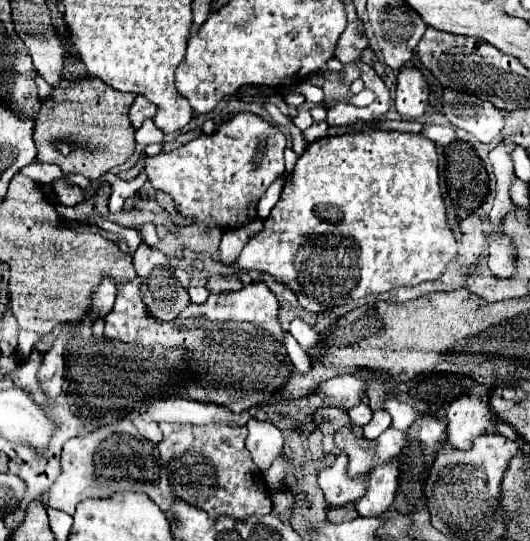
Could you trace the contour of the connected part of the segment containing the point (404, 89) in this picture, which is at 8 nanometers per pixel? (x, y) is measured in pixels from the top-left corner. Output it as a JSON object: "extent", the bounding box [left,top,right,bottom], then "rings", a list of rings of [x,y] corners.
{"extent":[396,66,430,116],"rings":[[[404,66],[398,74],[398,92],[396,92],[396,110],[402,116],[422,116],[428,108],[430,88],[426,76],[416,66]]]}

